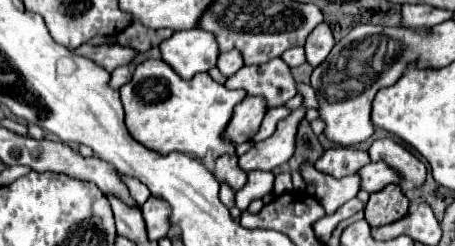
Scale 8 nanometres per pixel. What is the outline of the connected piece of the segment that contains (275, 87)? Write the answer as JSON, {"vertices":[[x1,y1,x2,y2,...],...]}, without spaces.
{"vertices":[[270,59,262,65,244,65,238,73,228,77,226,87,246,89,248,95,262,95,268,107,284,105,298,93,292,71,282,59]]}

